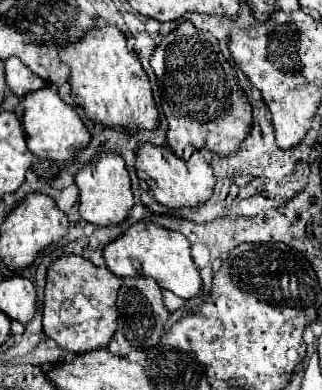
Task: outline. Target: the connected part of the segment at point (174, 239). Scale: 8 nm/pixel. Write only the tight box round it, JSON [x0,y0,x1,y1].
[103,219,201,299]

